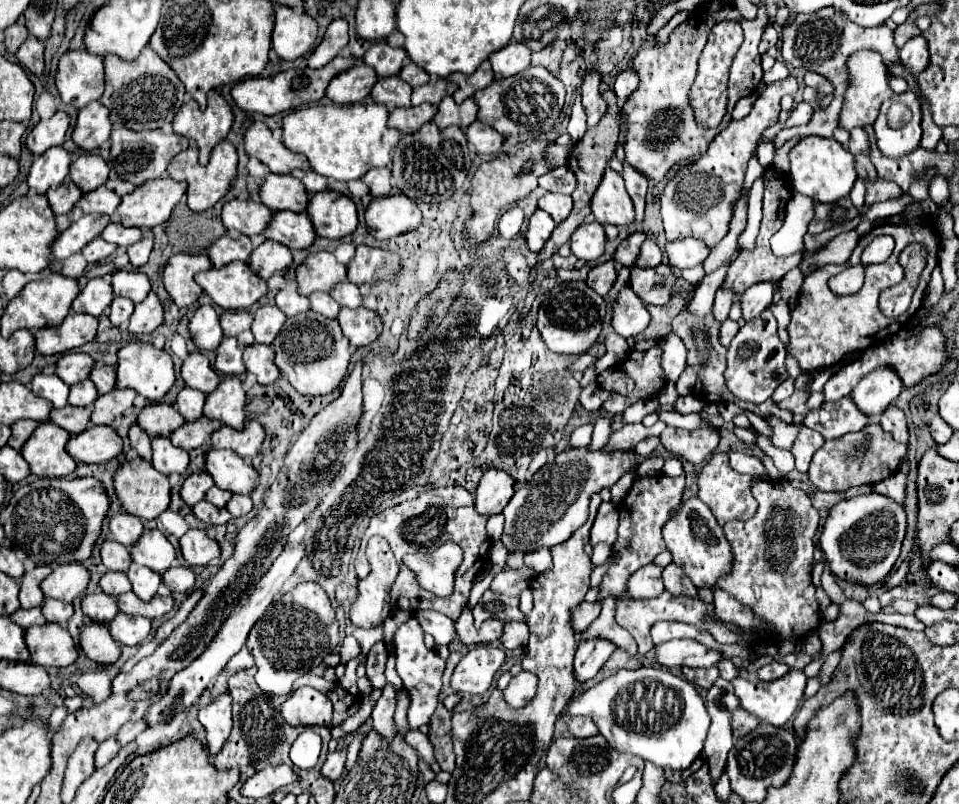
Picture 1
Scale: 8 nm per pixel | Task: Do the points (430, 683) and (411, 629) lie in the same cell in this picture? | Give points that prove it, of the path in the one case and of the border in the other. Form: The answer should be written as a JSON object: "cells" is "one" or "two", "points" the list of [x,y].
{"cells":"one","points":[[407,664]]}

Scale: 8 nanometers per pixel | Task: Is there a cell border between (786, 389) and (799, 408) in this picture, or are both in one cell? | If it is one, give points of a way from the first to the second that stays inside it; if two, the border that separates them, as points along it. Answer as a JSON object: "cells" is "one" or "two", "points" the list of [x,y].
{"cells":"two","points":[[778,404],[783,400],[790,398],[795,390]]}

